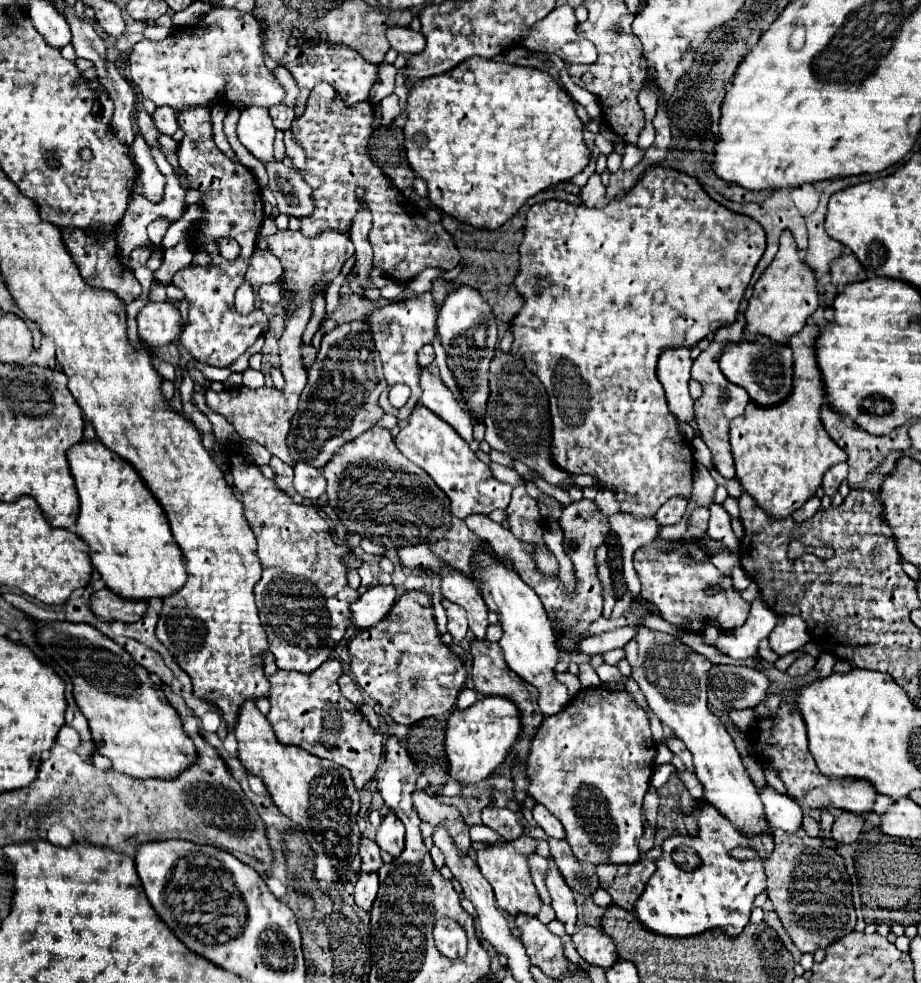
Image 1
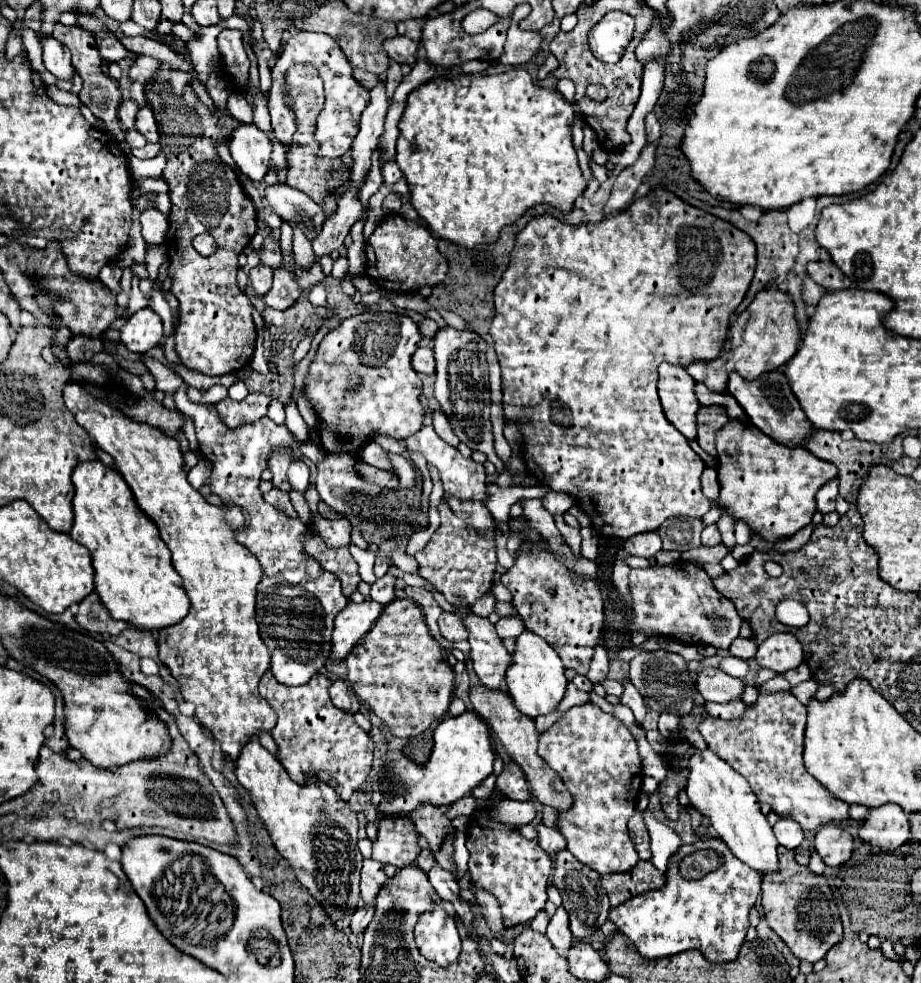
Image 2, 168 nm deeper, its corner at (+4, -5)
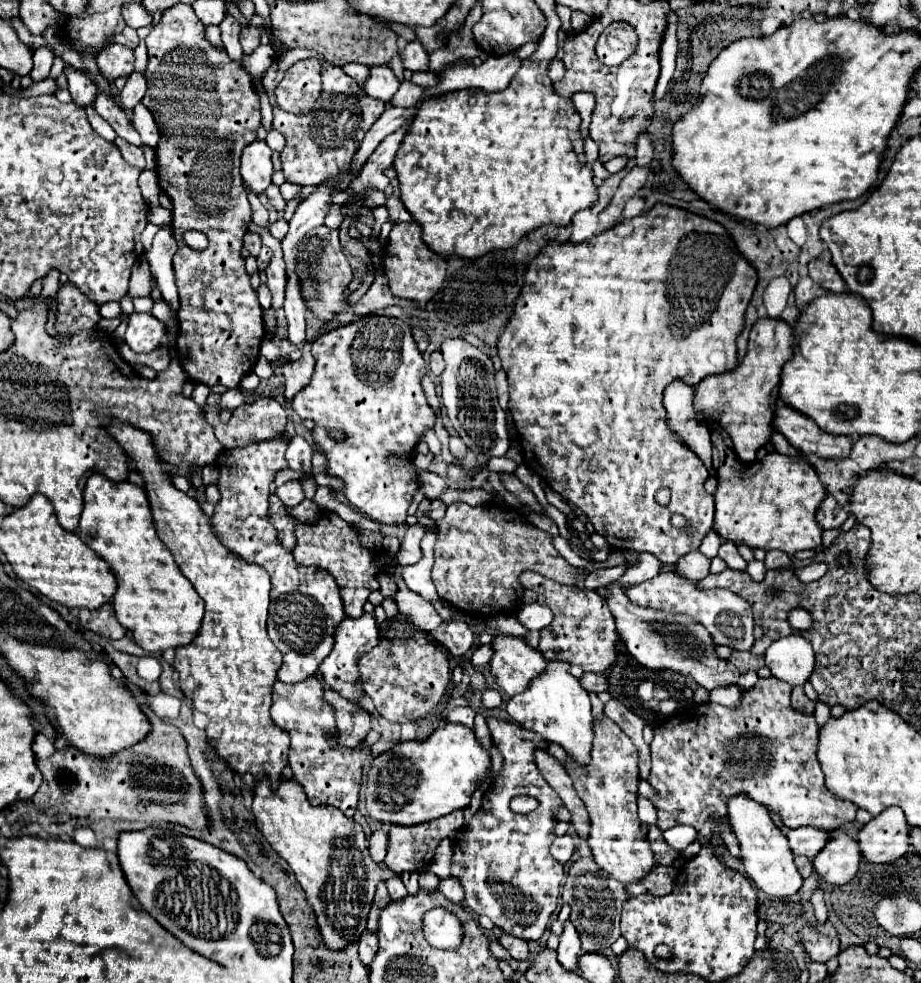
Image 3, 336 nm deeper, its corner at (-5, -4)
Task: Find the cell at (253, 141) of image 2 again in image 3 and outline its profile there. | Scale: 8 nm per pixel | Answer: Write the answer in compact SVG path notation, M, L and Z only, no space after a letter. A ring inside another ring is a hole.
M252 141L242 151L242 167L240 175L244 183L256 191L258 195L272 183L272 149L266 145L266 141Z

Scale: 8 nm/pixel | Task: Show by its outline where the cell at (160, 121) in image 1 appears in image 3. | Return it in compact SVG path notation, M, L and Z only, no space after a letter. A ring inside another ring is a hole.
M138 103L132 113L134 113L134 119L132 119L134 121L134 129L140 133L142 141L146 145L150 145L150 147L156 147L158 141L160 141L160 133L158 133L158 127L154 123L152 113L142 103Z

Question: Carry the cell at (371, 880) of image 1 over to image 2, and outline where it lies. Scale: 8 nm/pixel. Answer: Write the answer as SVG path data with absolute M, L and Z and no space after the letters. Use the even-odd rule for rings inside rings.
M363 906L363 908L357 908L357 912L353 912L353 918L351 918L351 932L353 934L363 934L367 924L371 922L373 918L373 906Z

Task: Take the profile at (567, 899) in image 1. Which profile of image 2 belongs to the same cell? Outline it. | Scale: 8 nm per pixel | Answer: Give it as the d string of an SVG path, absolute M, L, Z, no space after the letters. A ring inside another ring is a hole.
M557 908L555 916L549 920L547 938L551 940L559 956L565 956L573 946L573 934L569 934L569 914L565 914L565 908Z

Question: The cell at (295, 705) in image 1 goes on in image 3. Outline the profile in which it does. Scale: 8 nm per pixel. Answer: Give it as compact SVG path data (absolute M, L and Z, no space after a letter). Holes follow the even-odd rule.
M310 677L302 683L286 685L276 681L272 687L272 719L278 727L290 733L288 763L294 771L294 779L304 787L314 805L334 805L344 815L352 817L358 805L364 767L372 759L370 747L360 743L354 749L340 745L336 735L334 707L322 697L324 687L318 677Z

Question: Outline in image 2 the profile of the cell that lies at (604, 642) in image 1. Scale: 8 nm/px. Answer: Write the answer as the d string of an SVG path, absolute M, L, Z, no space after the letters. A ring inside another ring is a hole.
M693 562L673 566L651 566L629 572L629 594L635 622L641 628L655 628L669 638L685 644L709 644L717 650L729 650L743 624L731 600L719 594L707 572Z

